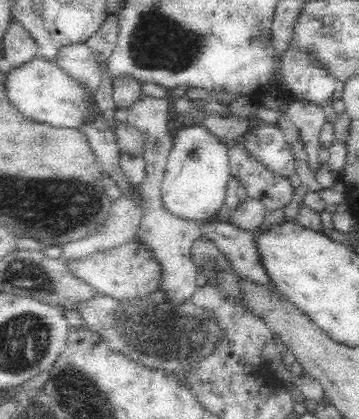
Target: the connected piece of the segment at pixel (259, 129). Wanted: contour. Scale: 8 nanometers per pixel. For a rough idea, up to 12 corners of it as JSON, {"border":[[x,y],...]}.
{"border":[[247,118],[236,144],[272,171],[294,174],[278,123]]}

